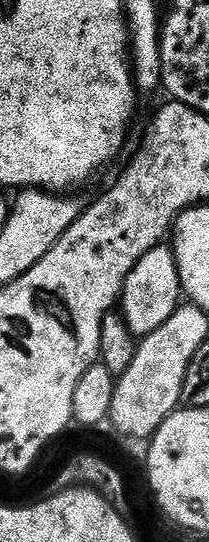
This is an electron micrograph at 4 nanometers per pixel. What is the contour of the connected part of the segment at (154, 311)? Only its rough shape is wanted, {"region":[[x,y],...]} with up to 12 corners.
{"region":[[173,248],[128,275],[120,312],[135,338],[168,323],[183,297]]}

